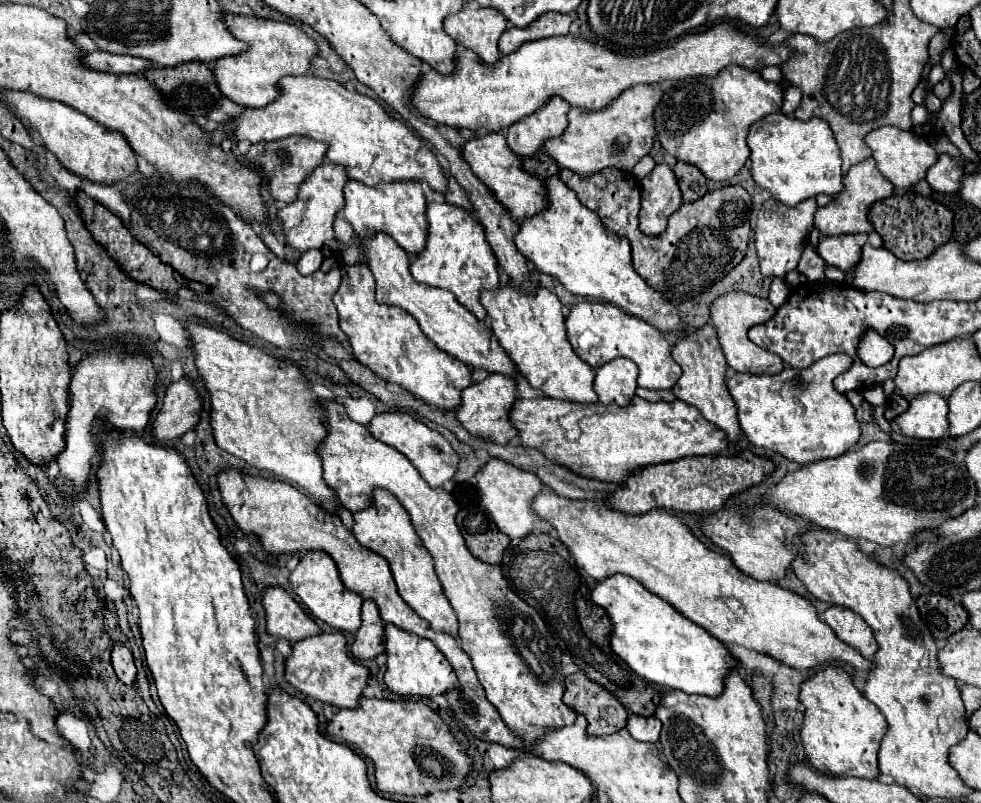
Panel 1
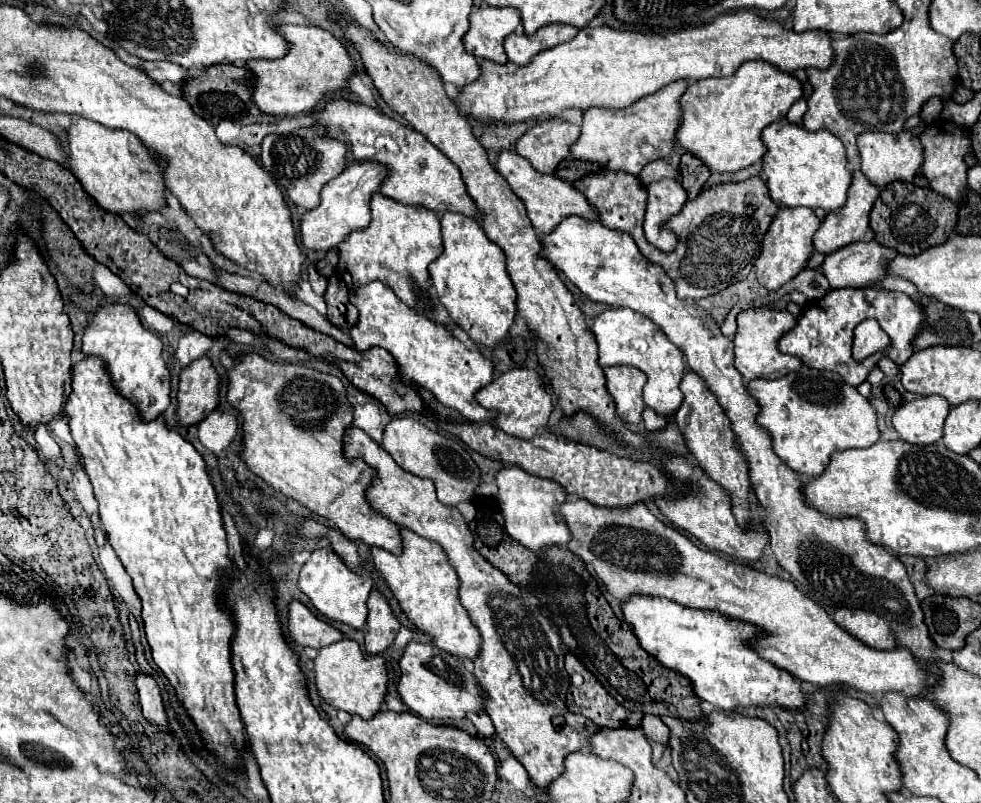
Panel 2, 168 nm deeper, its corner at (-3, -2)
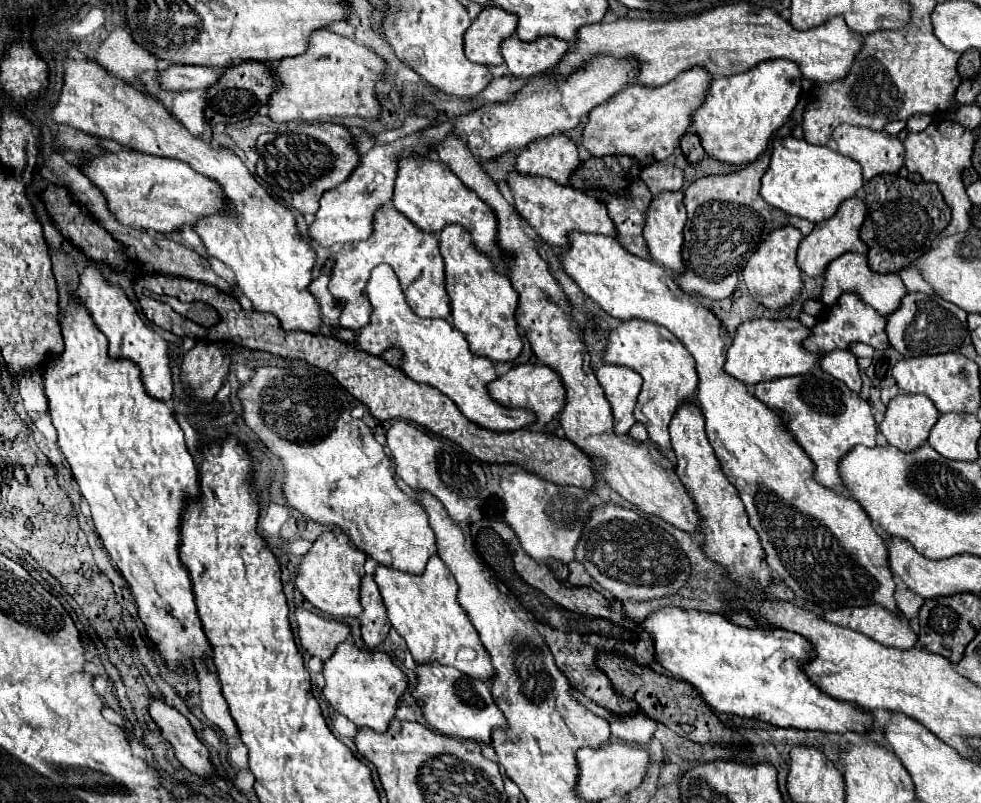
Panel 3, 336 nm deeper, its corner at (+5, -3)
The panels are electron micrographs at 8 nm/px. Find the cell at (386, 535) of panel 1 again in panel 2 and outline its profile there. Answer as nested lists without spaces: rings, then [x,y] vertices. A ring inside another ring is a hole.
[[[399,526],[399,534],[403,538],[401,554],[393,554],[377,546],[371,548],[371,558],[375,566],[379,568],[381,576],[387,580],[389,588],[393,590],[405,616],[419,630],[429,634],[435,646],[439,646],[441,650],[453,656],[473,660],[479,654],[481,636],[479,636],[479,630],[475,630],[473,622],[469,620],[467,610],[459,602],[459,596],[457,596],[459,580],[453,566],[449,566],[445,552],[435,542],[417,536],[409,528]]]

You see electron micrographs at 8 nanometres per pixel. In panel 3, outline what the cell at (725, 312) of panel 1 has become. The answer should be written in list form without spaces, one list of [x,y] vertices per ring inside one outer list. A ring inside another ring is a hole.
[[[753,319],[737,329],[737,337],[733,339],[733,345],[727,351],[727,361],[725,361],[725,371],[743,381],[745,385],[757,385],[761,381],[771,381],[779,377],[793,377],[793,375],[803,375],[815,367],[815,363],[821,359],[821,355],[811,353],[803,347],[803,341],[809,337],[809,329],[797,321],[797,319]]]

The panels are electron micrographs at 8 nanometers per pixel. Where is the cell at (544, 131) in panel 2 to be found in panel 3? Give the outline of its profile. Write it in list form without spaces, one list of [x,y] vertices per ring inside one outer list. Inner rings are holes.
[[[551,135],[529,143],[517,155],[517,173],[553,179],[559,185],[567,185],[571,171],[579,167],[581,159],[575,143],[567,135]]]

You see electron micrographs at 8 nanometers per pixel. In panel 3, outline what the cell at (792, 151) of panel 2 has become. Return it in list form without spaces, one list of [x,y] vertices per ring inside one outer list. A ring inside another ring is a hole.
[[[789,135],[783,139],[773,139],[771,163],[761,179],[761,197],[771,207],[777,207],[787,215],[819,223],[833,217],[843,201],[857,197],[861,187],[861,167],[851,157],[845,157],[831,147],[811,145],[805,139],[795,139]]]

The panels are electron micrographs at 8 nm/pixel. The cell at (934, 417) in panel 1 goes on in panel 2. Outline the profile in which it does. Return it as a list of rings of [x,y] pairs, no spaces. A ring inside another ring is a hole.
[[[919,396],[911,402],[905,402],[899,406],[893,414],[893,428],[899,432],[899,436],[911,444],[933,444],[941,440],[943,436],[943,422],[949,414],[949,402],[943,396]]]

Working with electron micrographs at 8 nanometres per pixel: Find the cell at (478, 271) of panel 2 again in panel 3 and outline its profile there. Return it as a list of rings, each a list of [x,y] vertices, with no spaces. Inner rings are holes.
[[[447,225],[439,233],[439,249],[445,259],[445,277],[447,293],[451,299],[453,325],[465,333],[469,349],[475,355],[483,355],[493,363],[515,361],[523,349],[521,335],[517,331],[515,309],[519,305],[517,293],[511,287],[511,281],[497,273],[493,261],[481,255],[473,243],[467,229],[461,225]]]

